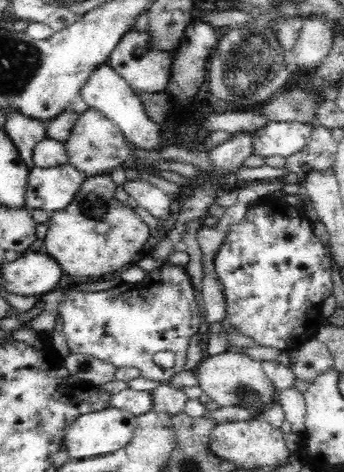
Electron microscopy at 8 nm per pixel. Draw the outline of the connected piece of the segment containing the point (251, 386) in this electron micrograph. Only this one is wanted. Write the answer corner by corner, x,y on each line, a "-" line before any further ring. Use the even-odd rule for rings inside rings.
222,352
200,361
194,369
202,391
208,394
219,407
242,407
251,409
253,415
270,403
278,401
274,382
262,369
261,362
240,352

